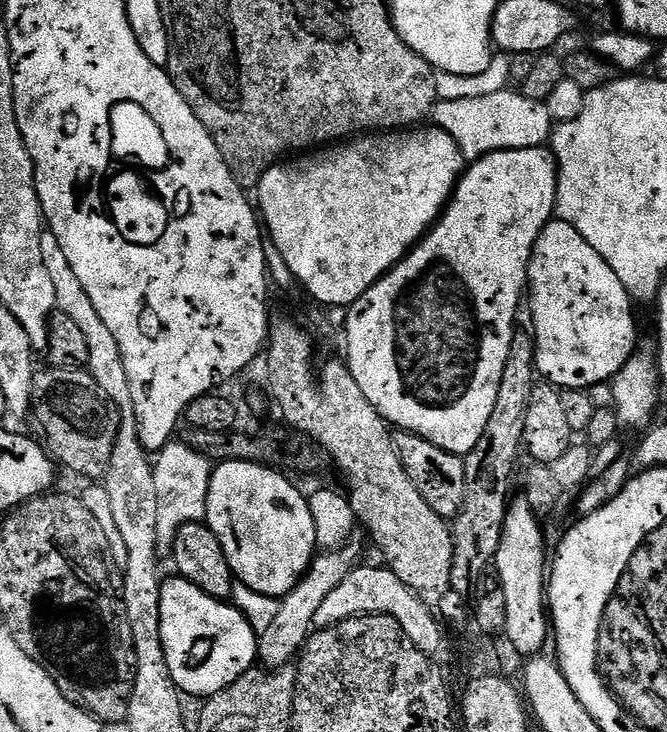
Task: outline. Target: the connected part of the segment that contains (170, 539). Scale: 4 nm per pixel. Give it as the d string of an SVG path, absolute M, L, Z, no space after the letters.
M169 442L161 452L155 453L154 491L158 493L158 530L156 551L168 554L176 541L178 530L187 524L198 524L208 519L208 491L210 478L214 474L213 461L207 460L198 450L182 442Z

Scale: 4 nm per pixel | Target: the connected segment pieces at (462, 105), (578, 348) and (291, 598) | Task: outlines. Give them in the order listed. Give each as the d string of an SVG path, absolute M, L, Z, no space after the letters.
M516 90L489 94L486 98L461 98L459 102L439 101L433 108L431 123L441 128L462 150L465 161L475 162L491 152L539 148L549 143L554 122L547 103L531 100Z
M553 218L540 231L538 242L528 263L527 295L532 295L532 328L536 341L536 371L547 383L561 388L588 389L595 384L611 381L613 376L626 366L638 347L636 340L636 320L632 317L634 301L626 286L618 282L618 274L570 226L565 220Z
M355 542L342 544L338 548L324 550L313 559L307 572L301 576L294 590L280 600L278 615L270 625L270 630L259 633L258 656L265 660L269 669L282 668L293 663L299 657L304 643L314 631L314 614L318 614L318 606L326 602L326 594L330 594L361 563L360 548Z

